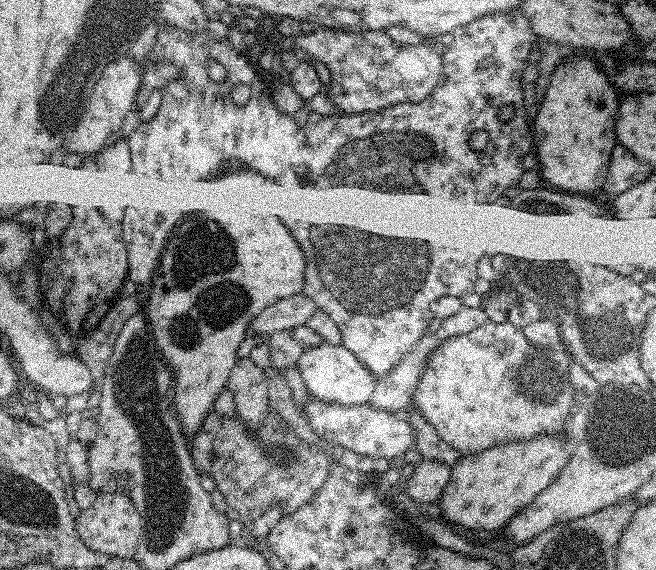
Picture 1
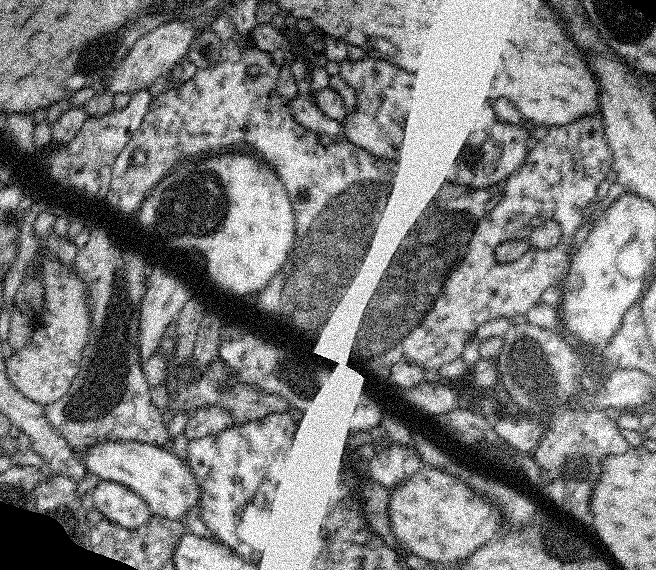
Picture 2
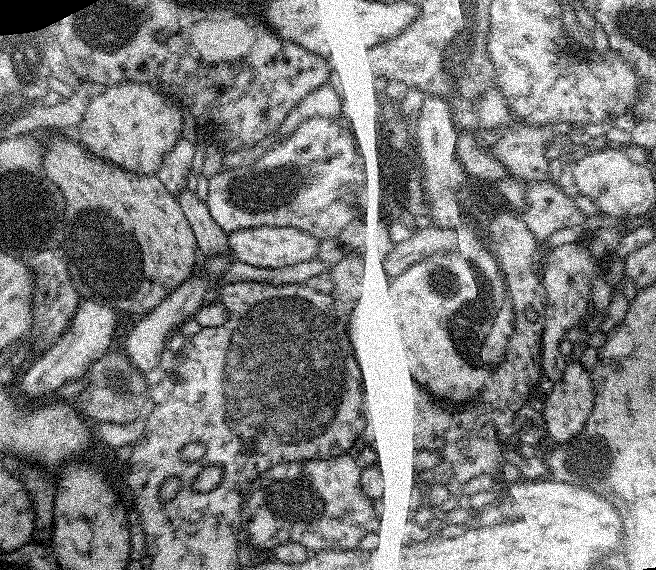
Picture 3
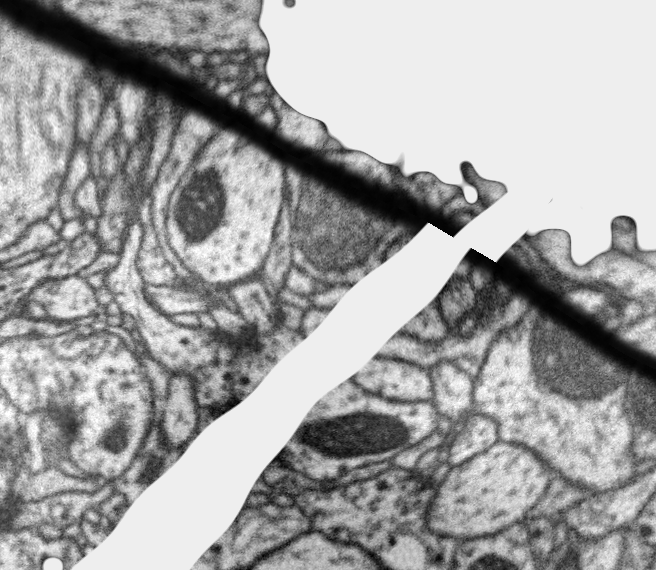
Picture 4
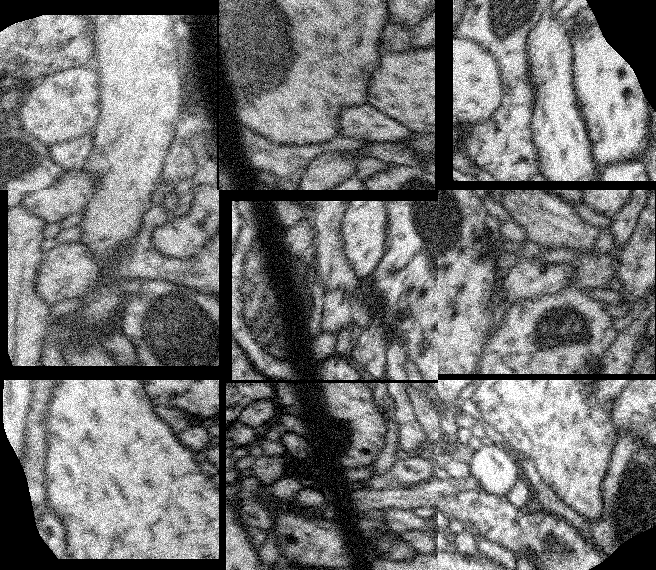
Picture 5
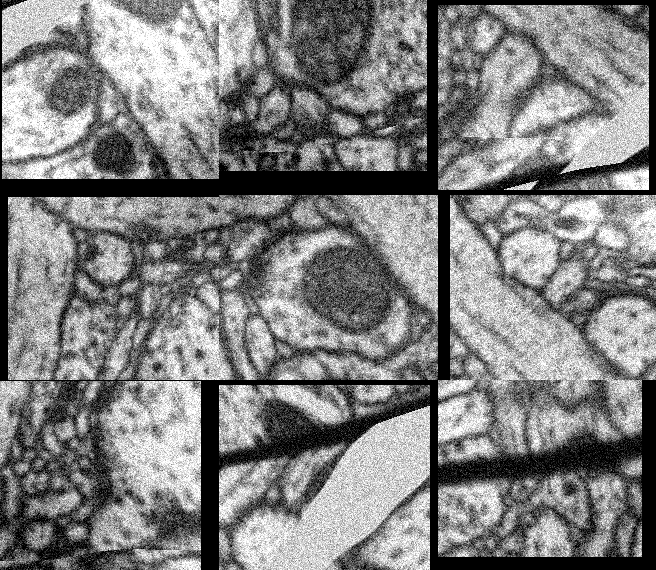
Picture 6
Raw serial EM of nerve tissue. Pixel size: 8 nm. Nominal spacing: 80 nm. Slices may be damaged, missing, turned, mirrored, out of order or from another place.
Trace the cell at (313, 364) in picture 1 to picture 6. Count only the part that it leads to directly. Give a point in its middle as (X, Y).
(371, 160)

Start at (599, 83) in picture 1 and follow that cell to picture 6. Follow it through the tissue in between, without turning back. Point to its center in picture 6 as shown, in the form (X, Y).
(530, 254)

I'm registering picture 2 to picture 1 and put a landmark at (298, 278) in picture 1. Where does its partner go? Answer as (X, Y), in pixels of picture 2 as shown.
(269, 273)

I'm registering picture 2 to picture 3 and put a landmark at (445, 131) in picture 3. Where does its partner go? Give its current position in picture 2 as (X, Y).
(141, 336)

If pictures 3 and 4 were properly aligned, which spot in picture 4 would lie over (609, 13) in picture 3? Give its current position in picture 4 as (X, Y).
(21, 438)

